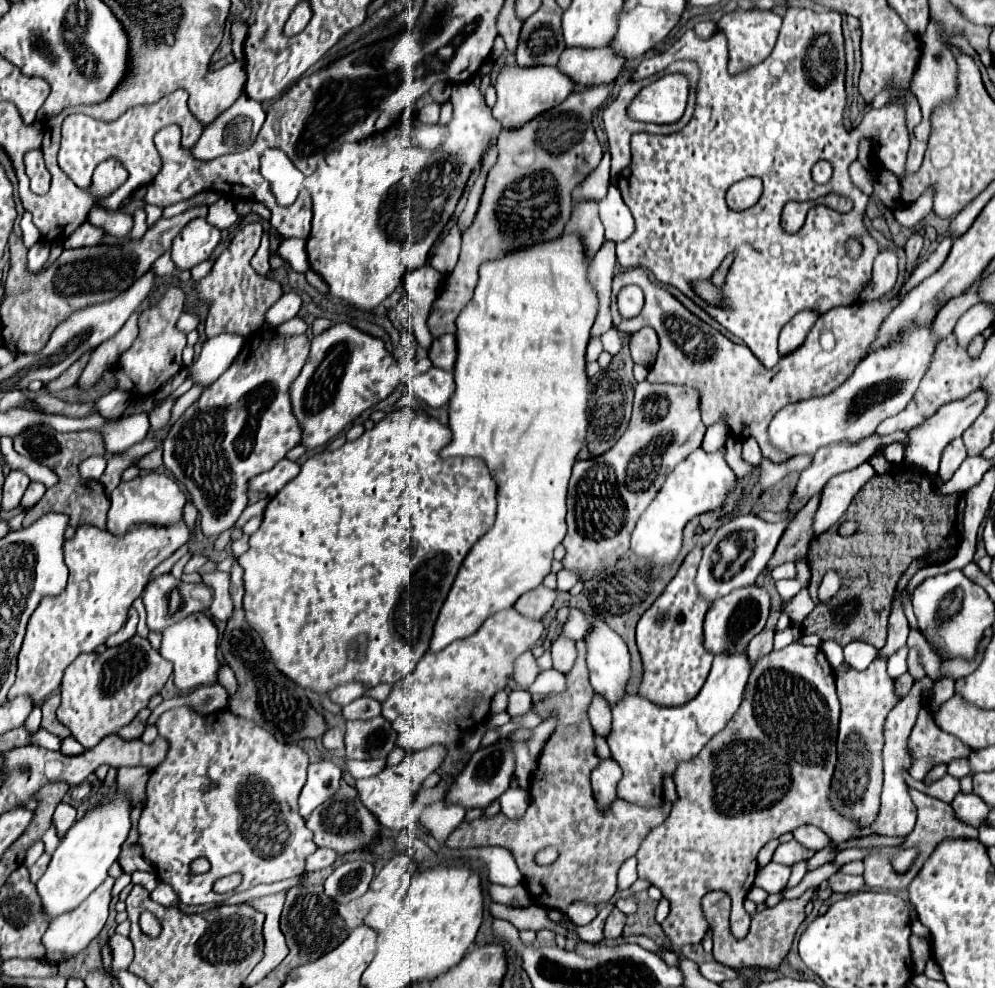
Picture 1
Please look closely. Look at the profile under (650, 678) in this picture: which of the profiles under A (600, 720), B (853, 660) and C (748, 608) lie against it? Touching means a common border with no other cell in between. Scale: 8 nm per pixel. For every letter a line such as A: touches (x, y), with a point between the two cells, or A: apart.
A: apart
B: apart
C: touches (703, 632)

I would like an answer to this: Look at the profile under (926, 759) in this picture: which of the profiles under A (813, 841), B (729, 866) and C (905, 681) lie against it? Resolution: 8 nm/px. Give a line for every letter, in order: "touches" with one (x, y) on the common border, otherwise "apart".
A: apart
B: touches (909, 735)
C: apart

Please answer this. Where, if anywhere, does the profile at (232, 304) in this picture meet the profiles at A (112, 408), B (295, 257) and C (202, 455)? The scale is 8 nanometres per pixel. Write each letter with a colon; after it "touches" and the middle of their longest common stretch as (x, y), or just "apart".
A: apart
B: apart
C: touches (253, 333)

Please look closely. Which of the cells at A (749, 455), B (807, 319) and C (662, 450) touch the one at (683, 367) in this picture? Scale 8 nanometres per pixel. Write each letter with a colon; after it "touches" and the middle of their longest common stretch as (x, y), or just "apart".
A: touches (756, 443)
B: touches (804, 340)
C: touches (687, 386)

